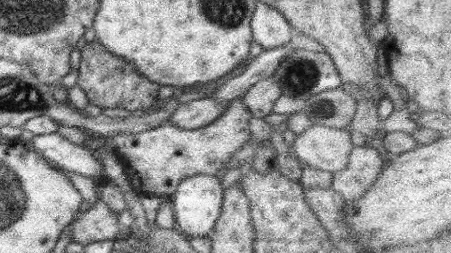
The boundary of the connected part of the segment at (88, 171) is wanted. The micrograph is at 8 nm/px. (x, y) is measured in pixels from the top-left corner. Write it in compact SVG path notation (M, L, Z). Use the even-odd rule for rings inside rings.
M59 133L33 135L29 146L58 170L90 179L103 175L99 154L84 145L68 141Z

